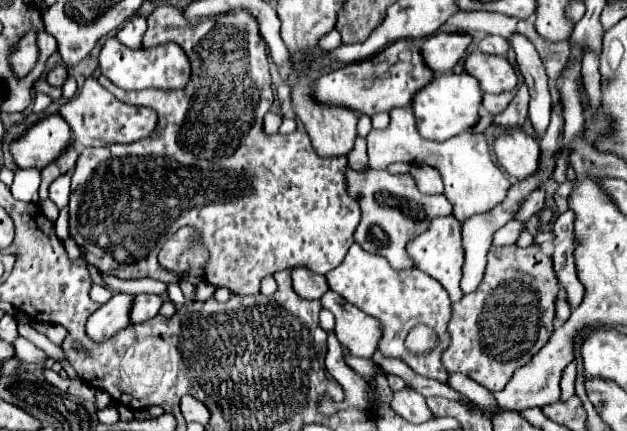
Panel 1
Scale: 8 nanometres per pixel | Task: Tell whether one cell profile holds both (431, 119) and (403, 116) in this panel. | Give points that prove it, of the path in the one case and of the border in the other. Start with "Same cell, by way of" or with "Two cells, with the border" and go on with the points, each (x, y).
Two cells, with the border (411, 106), (416, 116), (418, 131), (426, 139), (444, 142), (466, 131), (473, 130)

